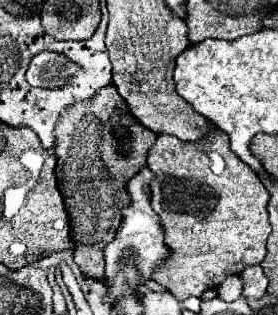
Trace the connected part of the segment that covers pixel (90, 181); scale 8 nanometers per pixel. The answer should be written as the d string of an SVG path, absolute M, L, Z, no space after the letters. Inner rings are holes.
M105 86L95 94L89 102L79 102L67 108L61 114L61 120L55 130L55 156L57 156L57 182L65 200L65 208L71 224L73 238L73 258L81 268L83 276L93 280L105 278L105 258L103 248L115 238L115 232L121 224L121 208L129 204L129 196L125 192L127 182L145 166L145 156L155 144L157 134L149 128L141 126L137 118L133 118L127 110L127 104L119 96L115 86ZM121 108L121 124L129 130L129 144L125 144L125 152L119 152L119 146L113 138L113 130L109 126L111 114Z

